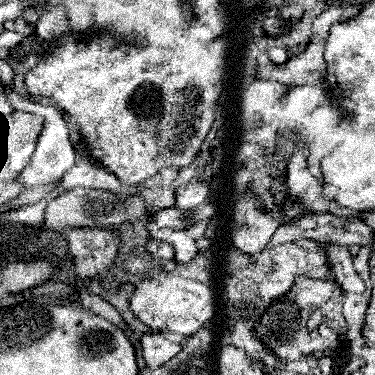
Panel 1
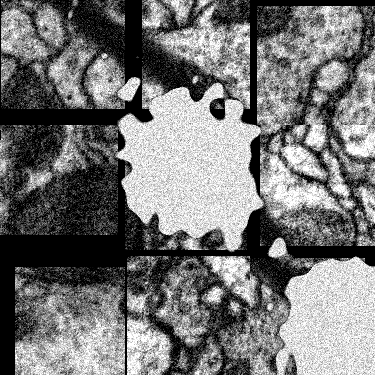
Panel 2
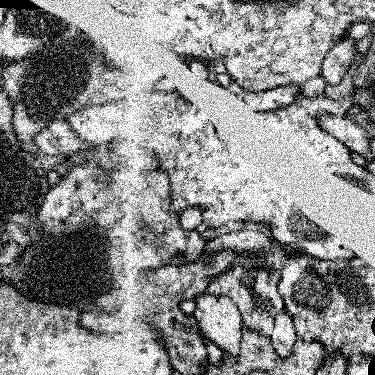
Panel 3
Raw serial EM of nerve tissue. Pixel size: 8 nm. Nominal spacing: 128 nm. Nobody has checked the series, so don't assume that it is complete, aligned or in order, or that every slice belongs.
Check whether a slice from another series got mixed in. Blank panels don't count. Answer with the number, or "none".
none

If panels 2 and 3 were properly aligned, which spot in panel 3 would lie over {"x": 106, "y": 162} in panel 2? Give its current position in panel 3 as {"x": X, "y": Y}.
{"x": 81, "y": 220}

